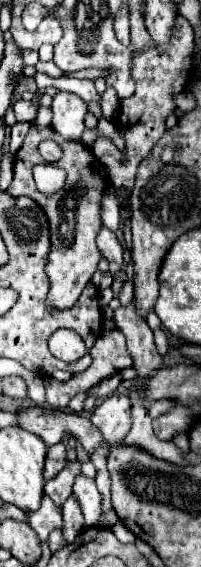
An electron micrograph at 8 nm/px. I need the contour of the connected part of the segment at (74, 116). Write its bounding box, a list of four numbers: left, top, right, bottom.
[51,91,91,147]

